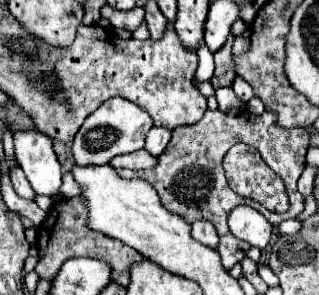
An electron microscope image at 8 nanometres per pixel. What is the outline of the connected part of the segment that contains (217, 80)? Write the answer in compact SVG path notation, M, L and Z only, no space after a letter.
M229 35L225 45L219 51L213 53L213 57L215 57L215 75L211 79L211 85L215 89L233 85L235 73L233 73L233 65L231 65L231 45L233 45L233 35Z

